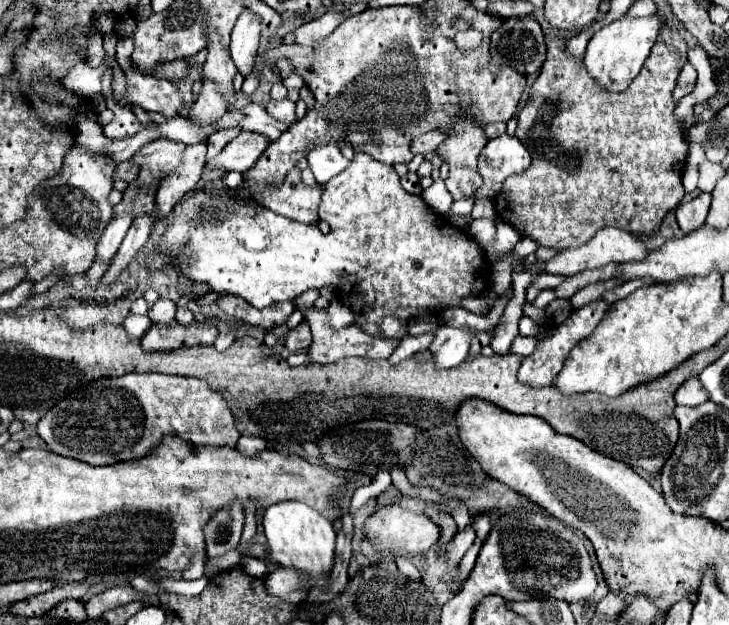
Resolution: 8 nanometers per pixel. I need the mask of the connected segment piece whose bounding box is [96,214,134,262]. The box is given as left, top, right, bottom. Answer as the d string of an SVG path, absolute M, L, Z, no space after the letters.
M122 214L122 216L114 218L114 220L106 226L100 242L96 244L96 258L98 258L100 262L110 262L110 260L114 258L114 254L116 254L120 242L124 240L124 236L126 236L132 220L134 220L134 218L132 218L130 214Z

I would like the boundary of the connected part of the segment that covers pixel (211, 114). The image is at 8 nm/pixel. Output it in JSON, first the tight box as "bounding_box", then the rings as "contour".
{"bounding_box":[188,80,228,126],"contour":[[[202,80],[204,82],[204,90],[202,94],[196,98],[196,102],[190,106],[188,118],[192,118],[192,122],[200,122],[204,126],[208,124],[216,124],[218,118],[222,118],[228,110],[226,100],[222,98],[222,94],[216,90],[216,86],[210,80]]]}

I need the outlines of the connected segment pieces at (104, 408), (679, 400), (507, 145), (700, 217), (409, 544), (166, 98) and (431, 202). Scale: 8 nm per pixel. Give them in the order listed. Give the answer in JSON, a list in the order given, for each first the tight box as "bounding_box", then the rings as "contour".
[{"bounding_box":[36,372,240,466],"contour":[[[136,372],[120,378],[98,378],[84,390],[76,390],[38,420],[36,432],[48,450],[92,466],[142,458],[166,434],[184,432],[184,440],[196,446],[232,448],[240,438],[226,400],[204,380]]]},{"bounding_box":[676,378,708,406],"contour":[[[690,378],[686,380],[678,392],[676,392],[676,404],[684,404],[684,406],[698,406],[702,402],[708,400],[708,392],[700,386],[698,378]]]},{"bounding_box":[474,134,530,200],"contour":[[[502,134],[484,146],[478,158],[478,172],[484,178],[482,188],[474,194],[478,198],[494,200],[500,194],[502,184],[508,176],[522,172],[530,166],[530,154],[522,142],[514,136]]]},{"bounding_box":[676,192,712,232],"contour":[[[702,192],[698,196],[694,196],[692,200],[688,202],[682,202],[678,208],[676,208],[676,220],[682,228],[682,232],[692,232],[696,228],[700,228],[704,222],[706,222],[706,214],[708,214],[708,208],[710,208],[710,200],[712,196]]]},{"bounding_box":[364,504,440,556],"contour":[[[388,504],[388,506],[378,508],[366,520],[364,536],[374,546],[376,552],[408,552],[412,556],[420,556],[438,542],[440,530],[426,514],[414,514],[398,504]]]},{"bounding_box":[126,70,184,118],"contour":[[[128,70],[126,76],[128,76],[128,100],[142,106],[144,110],[160,112],[166,118],[172,118],[180,114],[180,110],[184,108],[184,98],[172,82],[158,80],[134,70]]]},{"bounding_box":[422,178,452,216],"contour":[[[440,178],[438,182],[434,182],[432,188],[424,190],[424,192],[422,192],[422,198],[424,198],[426,204],[428,204],[436,214],[440,214],[440,216],[446,216],[448,210],[450,210],[450,206],[452,206],[452,196],[448,194],[448,190],[446,190],[442,178]]]}]

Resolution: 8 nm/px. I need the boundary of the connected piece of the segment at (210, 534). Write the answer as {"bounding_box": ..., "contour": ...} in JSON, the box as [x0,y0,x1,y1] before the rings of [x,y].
{"bounding_box":[204,504,244,558],"contour":[[[240,504],[220,510],[204,528],[206,534],[206,552],[210,558],[224,556],[230,550],[236,550],[240,544],[240,534],[244,528],[244,512]]]}

